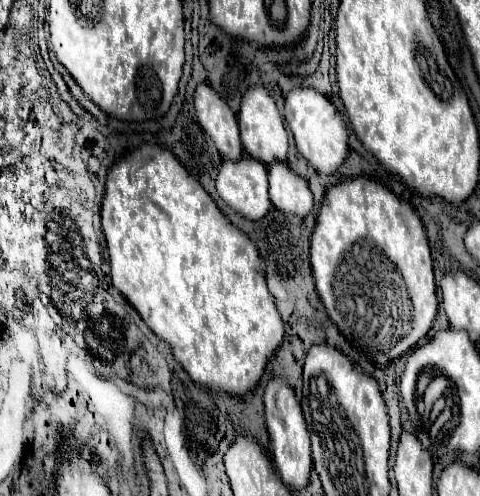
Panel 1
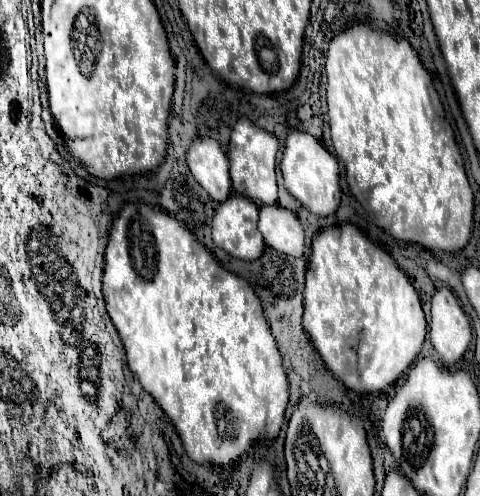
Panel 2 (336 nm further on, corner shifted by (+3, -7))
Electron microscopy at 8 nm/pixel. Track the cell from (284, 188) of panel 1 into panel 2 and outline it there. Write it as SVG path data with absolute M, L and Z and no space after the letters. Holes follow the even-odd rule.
M279 204L263 206L259 214L259 230L273 250L287 256L303 256L303 226L293 210Z

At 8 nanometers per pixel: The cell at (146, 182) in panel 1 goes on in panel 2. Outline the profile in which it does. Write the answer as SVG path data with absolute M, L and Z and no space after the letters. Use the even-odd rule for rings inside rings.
M125 204L121 208L121 212L117 214L117 218L113 220L113 230L109 232L109 242L107 242L107 250L105 250L105 274L103 274L103 296L107 302L107 312L121 336L121 342L125 346L127 352L127 364L131 368L131 372L139 378L141 386L157 400L157 404L165 410L165 414L171 418L171 422L175 424L183 446L189 454L191 460L199 462L199 464L215 464L219 468L231 466L233 462L239 460L239 456L243 456L247 452L247 448L253 444L253 440L259 440L263 436L275 438L281 430L283 424L283 416L285 416L285 408L289 402L289 384L287 384L287 374L285 368L281 364L281 354L275 346L275 338L269 330L269 324L263 316L263 308L259 298L255 296L253 288L249 286L247 280L239 278L237 274L227 272L217 258L199 244L199 240L187 230L187 226L183 226L173 214L169 214L167 210L159 208L159 206L151 206L151 204Z

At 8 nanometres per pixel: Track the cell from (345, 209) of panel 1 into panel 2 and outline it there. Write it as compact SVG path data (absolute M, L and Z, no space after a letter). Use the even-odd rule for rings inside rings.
M343 222L315 234L305 276L303 328L321 354L327 368L355 392L381 392L411 368L427 336L427 320L421 298L393 256L367 238L355 224ZM361 338L365 352L359 352Z

